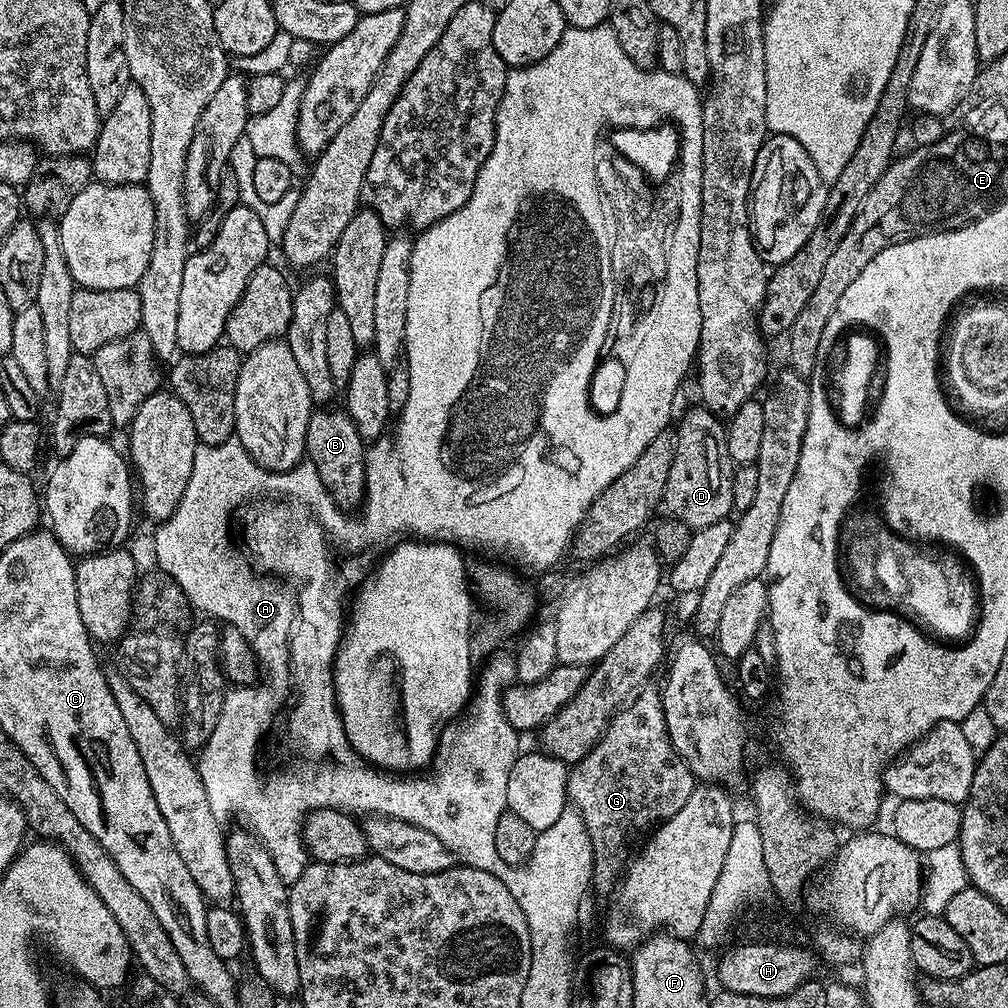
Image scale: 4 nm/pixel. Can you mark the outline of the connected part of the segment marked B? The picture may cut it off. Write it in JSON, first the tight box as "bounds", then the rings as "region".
{"bounds":[304,406,366,510],"region":[[[320,406],[313,411],[310,422],[306,426],[306,446],[304,451],[307,459],[318,470],[319,487],[327,490],[334,502],[345,510],[355,509],[364,499],[364,454],[366,451],[366,441],[360,437],[354,422],[348,416],[343,407]]]}

